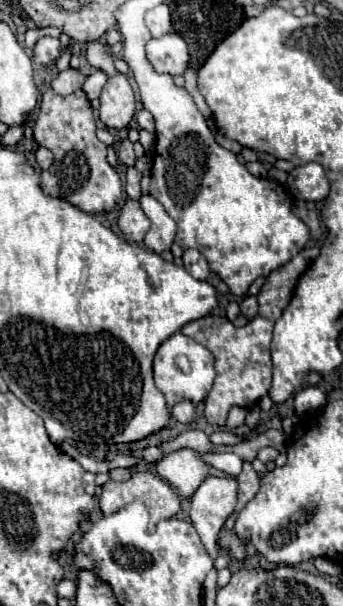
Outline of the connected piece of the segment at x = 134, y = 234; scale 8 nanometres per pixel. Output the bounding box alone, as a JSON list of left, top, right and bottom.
[118,199,150,243]

